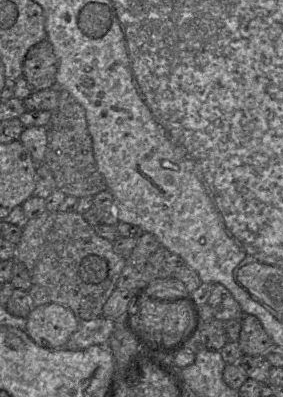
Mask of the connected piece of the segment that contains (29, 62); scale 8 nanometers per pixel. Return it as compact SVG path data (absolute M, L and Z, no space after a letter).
M48 40L31 47L24 60L23 76L33 91L56 87L58 61Z

